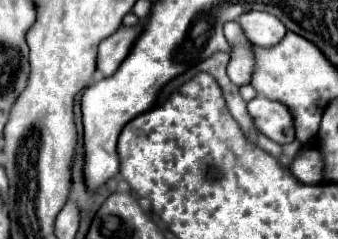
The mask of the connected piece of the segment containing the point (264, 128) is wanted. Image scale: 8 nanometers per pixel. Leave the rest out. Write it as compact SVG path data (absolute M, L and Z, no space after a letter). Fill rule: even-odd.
M256 97L248 103L248 111L250 111L256 127L272 141L286 145L296 139L294 129L292 129L294 119L284 103L272 101L266 97Z

